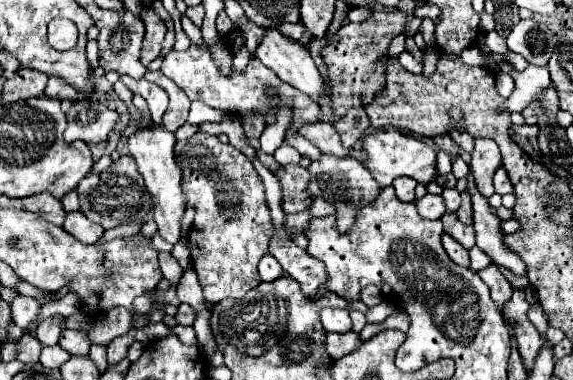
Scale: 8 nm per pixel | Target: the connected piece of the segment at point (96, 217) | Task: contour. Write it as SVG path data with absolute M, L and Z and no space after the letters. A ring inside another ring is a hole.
M119 157L101 173L89 173L77 185L77 195L81 203L79 211L83 211L89 221L101 225L103 229L113 229L123 223L147 221L147 217L151 215L151 195L147 195L143 177L139 175L135 159L131 157Z

